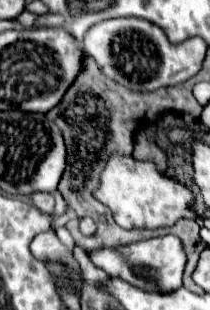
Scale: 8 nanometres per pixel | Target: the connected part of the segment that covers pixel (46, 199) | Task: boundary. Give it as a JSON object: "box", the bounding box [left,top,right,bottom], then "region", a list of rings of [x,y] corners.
{"box":[32,193,54,213],"region":[[[34,193],[32,201],[42,213],[52,213],[54,211],[54,197],[52,197],[52,193]]]}

